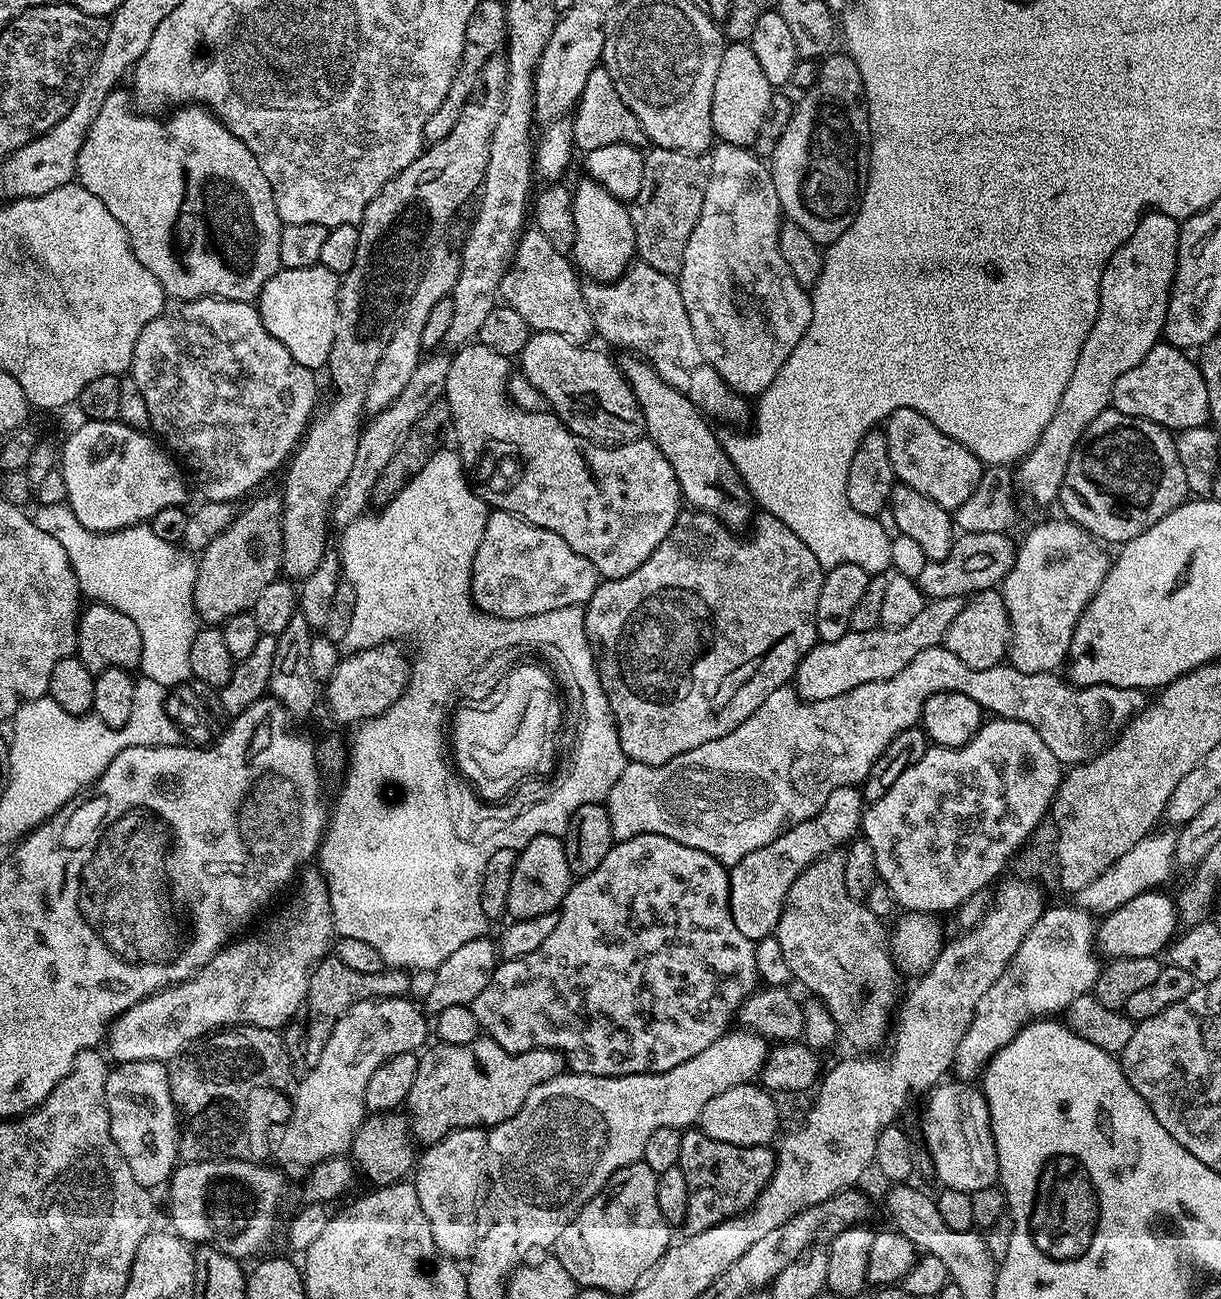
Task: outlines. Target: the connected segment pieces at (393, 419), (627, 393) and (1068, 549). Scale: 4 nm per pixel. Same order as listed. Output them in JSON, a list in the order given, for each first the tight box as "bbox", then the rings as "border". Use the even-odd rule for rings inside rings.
[{"bbox":[330,354,450,530],"border":[[[428,354],[421,359],[418,370],[414,370],[414,375],[410,382],[406,382],[406,387],[402,389],[402,394],[386,406],[386,410],[375,413],[372,420],[363,425],[360,437],[358,438],[358,451],[354,454],[354,466],[350,466],[350,475],[346,477],[344,488],[336,492],[336,497],[332,500],[332,511],[330,520],[333,525],[337,524],[337,529],[342,530],[350,522],[354,522],[359,516],[365,515],[367,504],[370,504],[372,491],[382,474],[386,470],[386,462],[394,458],[394,454],[399,450],[400,443],[404,441],[404,436],[438,402],[444,395],[446,386],[446,374],[450,370],[450,359],[447,355]]]},{"bbox":[518,331,645,438],"border":[[[533,331],[526,346],[518,357],[519,371],[524,373],[546,398],[549,409],[561,420],[571,421],[570,427],[578,436],[587,437],[588,428],[584,424],[596,424],[601,420],[612,427],[616,438],[640,438],[645,435],[642,410],[630,390],[628,380],[620,373],[620,365],[604,352],[593,346],[575,344],[562,334]]]},{"bbox":[1002,519,1110,674],"border":[[[1059,519],[1048,520],[1025,534],[1024,541],[1019,541],[1014,566],[1010,574],[1006,574],[1002,585],[1006,610],[1012,623],[1012,643],[1008,646],[1006,660],[1011,667],[1022,670],[1022,674],[1056,672],[1059,664],[1061,667],[1067,661],[1078,618],[1094,594],[1098,594],[1098,586],[1102,586],[1110,567],[1110,556],[1104,553],[1106,548],[1101,541],[1071,520]]]}]

